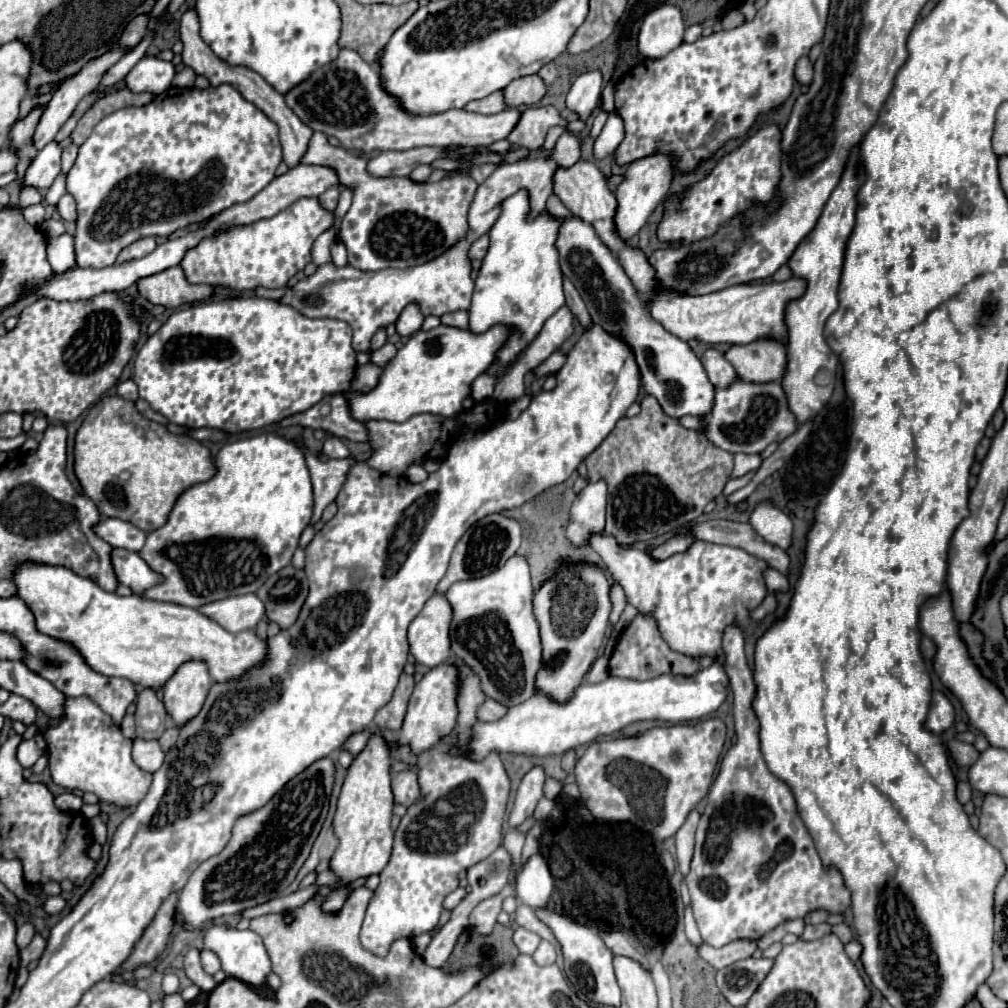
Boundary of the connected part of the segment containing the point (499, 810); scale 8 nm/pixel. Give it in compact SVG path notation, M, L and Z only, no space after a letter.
M446 745L432 749L430 761L418 771L418 785L422 797L408 807L406 815L400 819L394 831L394 849L390 863L380 873L380 883L374 889L366 917L360 929L360 943L366 951L384 957L390 945L398 937L416 937L420 933L432 931L438 925L442 903L458 887L458 873L486 859L492 851L500 847L502 823L506 815L506 803L510 793L510 777L500 761L498 753L490 753L484 761L472 761L468 757L452 757Z

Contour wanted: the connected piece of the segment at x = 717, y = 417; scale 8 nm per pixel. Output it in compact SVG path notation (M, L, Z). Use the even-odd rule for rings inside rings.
M736 381L726 389L716 389L714 409L708 417L706 437L720 449L730 453L762 453L770 441L784 441L798 429L798 421L788 407L786 393L780 383L746 383Z

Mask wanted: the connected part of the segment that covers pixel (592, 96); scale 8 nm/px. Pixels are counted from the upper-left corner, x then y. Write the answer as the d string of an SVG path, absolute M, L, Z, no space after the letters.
M590 71L580 75L568 95L566 95L566 107L570 111L574 111L580 119L588 119L590 113L598 107L600 101L600 93L602 93L602 73L600 71Z

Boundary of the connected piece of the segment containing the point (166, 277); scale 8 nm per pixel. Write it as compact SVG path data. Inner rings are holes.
M170 267L162 273L140 279L138 291L150 303L172 307L172 309L180 305L200 303L214 295L214 287L210 285L188 283L182 267Z

